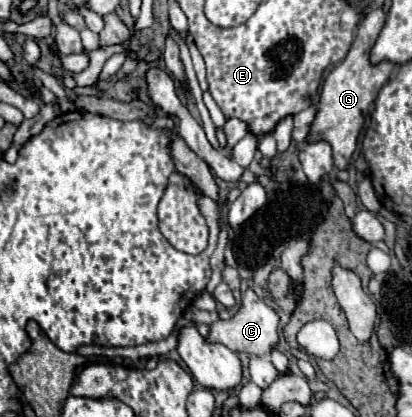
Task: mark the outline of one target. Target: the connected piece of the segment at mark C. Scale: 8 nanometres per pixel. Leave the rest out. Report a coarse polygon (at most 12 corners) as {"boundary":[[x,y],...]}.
{"boundary":[[248,288],[230,320],[208,340],[268,356],[278,346],[278,314]]}

